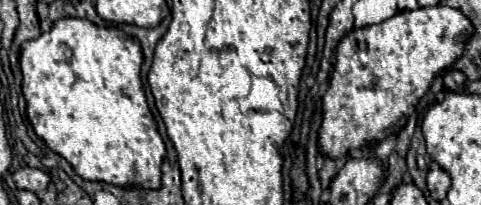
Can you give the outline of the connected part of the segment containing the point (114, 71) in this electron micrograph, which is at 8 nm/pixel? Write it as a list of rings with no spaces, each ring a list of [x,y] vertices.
[[[60,19],[54,23],[54,27],[46,33],[42,33],[38,39],[32,41],[24,41],[22,51],[20,51],[20,69],[22,69],[22,93],[26,99],[26,115],[28,121],[34,129],[34,133],[58,155],[62,155],[72,169],[84,179],[84,181],[104,181],[104,183],[112,183],[116,187],[136,187],[136,189],[160,189],[160,165],[164,161],[166,155],[166,145],[158,133],[156,121],[152,117],[152,111],[146,103],[146,95],[144,95],[144,87],[142,87],[142,79],[140,79],[140,67],[142,67],[142,49],[138,39],[128,37],[124,31],[116,29],[116,27],[98,27],[88,19]]]

